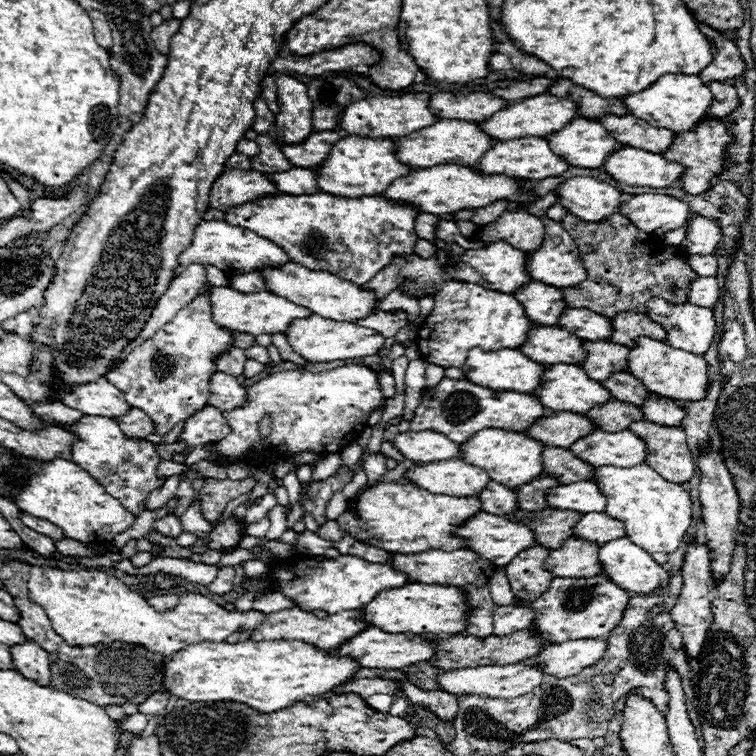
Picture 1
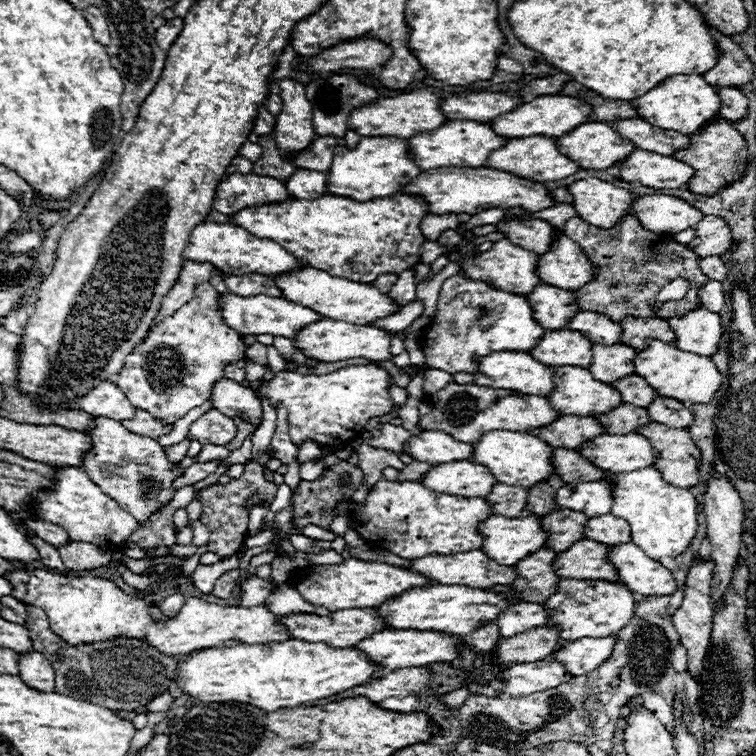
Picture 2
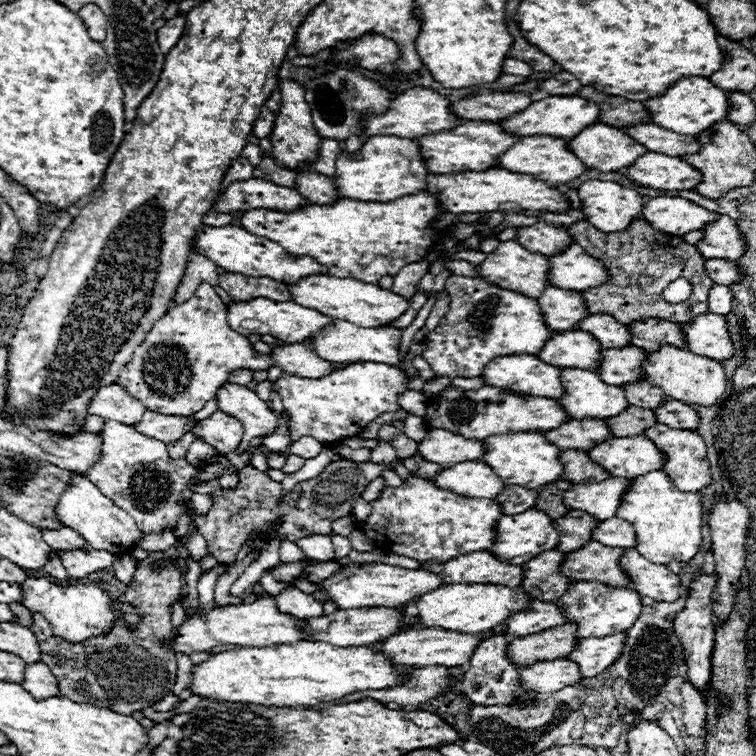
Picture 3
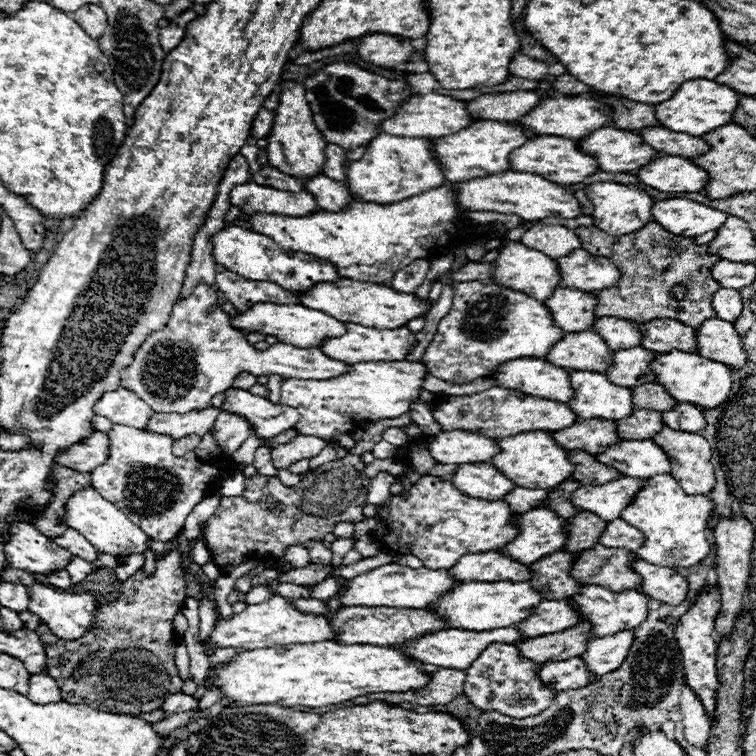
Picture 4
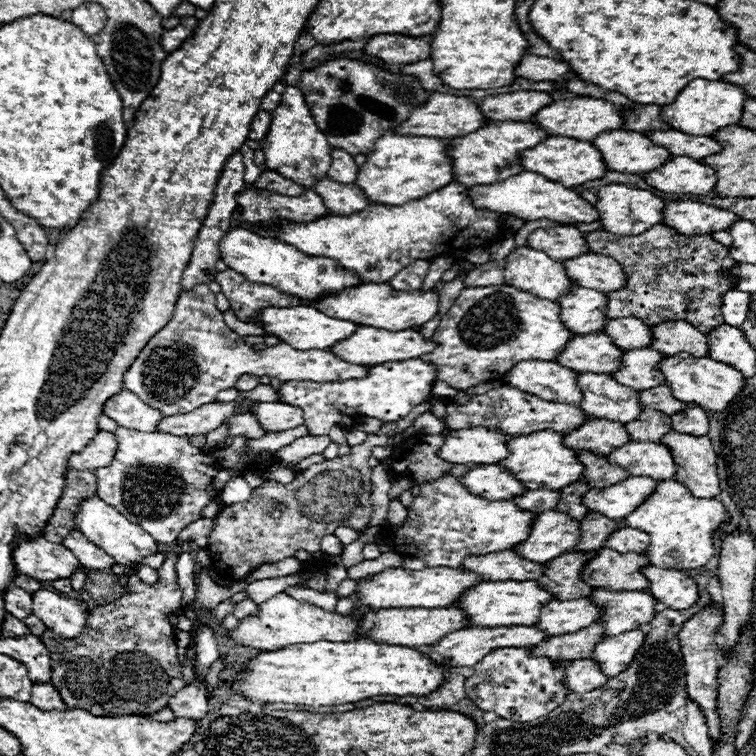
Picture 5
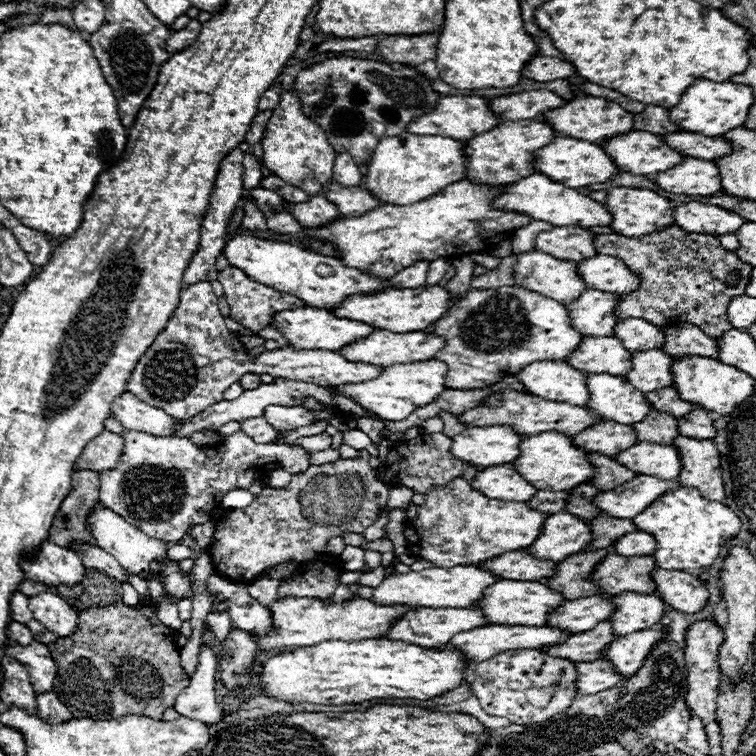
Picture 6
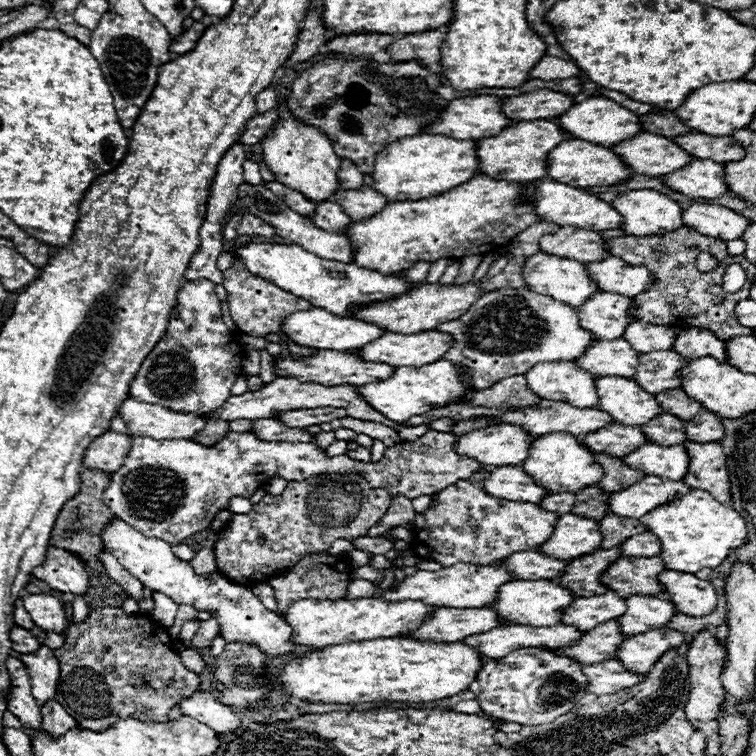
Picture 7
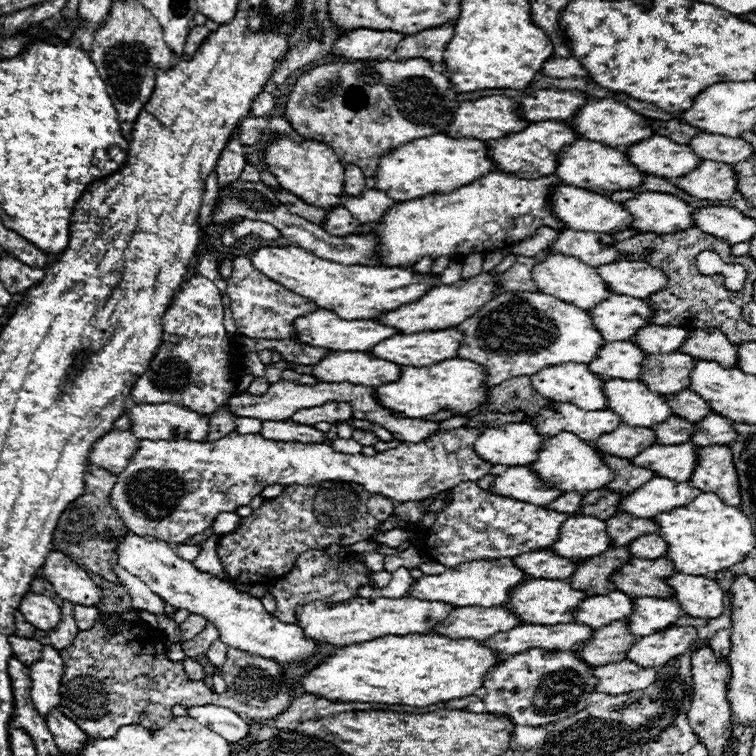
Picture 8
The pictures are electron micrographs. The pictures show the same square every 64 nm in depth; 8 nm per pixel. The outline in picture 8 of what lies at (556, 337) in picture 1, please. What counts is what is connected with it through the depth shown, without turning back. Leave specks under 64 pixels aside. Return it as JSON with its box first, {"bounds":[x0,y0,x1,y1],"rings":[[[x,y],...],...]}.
{"bounds":[588,342,644,380],"rings":[[[608,342],[598,350],[598,356],[588,364],[590,372],[608,378],[622,378],[622,380],[638,380],[644,362],[644,352],[628,342]]]}

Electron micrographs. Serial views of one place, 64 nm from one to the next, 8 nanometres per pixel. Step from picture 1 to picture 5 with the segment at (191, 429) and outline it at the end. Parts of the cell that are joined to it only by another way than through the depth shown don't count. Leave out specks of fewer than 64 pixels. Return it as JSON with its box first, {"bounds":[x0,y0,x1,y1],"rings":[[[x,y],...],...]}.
{"bounds":[224,414,266,448],"rings":[[[238,414],[238,416],[230,416],[226,422],[228,426],[228,434],[224,438],[224,448],[228,448],[236,436],[244,436],[244,438],[260,438],[266,432],[262,430],[262,426],[258,424],[256,418],[252,418],[250,414]]]}

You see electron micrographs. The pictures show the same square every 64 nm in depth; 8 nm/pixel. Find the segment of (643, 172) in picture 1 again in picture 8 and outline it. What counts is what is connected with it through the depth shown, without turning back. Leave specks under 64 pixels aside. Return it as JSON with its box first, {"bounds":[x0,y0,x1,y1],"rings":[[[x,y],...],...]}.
{"bounds":[674,160,736,200],"rings":[[[702,160],[688,176],[678,176],[674,184],[698,200],[726,200],[736,192],[732,166],[714,160]]]}

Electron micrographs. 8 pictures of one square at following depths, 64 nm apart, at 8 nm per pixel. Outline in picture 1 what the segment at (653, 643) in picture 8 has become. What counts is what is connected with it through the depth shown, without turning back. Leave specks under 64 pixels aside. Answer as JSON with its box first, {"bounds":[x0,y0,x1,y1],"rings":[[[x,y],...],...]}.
{"bounds":[532,640,606,676],"rings":[[[568,640],[548,644],[544,652],[532,658],[532,666],[544,666],[544,676],[574,676],[586,666],[600,660],[606,650],[606,640]]]}

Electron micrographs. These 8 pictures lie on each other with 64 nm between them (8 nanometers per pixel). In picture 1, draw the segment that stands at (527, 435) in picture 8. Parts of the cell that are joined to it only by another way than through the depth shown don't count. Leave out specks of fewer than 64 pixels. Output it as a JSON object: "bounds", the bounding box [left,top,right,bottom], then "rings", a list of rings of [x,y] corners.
{"bounds":[392,430,460,464],"rings":[[[432,430],[402,432],[392,440],[392,444],[406,460],[412,460],[418,464],[452,460],[452,458],[458,458],[458,452],[460,452],[460,444]]]}

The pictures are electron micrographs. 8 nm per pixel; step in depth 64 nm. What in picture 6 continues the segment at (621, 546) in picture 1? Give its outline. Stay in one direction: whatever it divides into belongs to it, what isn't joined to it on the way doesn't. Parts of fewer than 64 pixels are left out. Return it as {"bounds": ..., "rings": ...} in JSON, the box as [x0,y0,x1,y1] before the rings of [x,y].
{"bounds":[652,568,708,612],"rings":[[[656,568],[652,570],[652,580],[656,584],[656,594],[678,612],[698,612],[708,600],[708,590],[688,572]]]}

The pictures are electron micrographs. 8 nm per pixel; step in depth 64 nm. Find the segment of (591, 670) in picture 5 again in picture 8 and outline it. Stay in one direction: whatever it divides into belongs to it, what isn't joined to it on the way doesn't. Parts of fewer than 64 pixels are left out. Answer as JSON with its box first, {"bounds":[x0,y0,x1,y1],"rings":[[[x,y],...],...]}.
{"bounds":[592,660,656,694],"rings":[[[628,660],[604,664],[592,668],[592,674],[598,678],[596,692],[602,694],[622,694],[646,688],[656,676],[656,670],[636,668],[636,664],[628,664]]]}

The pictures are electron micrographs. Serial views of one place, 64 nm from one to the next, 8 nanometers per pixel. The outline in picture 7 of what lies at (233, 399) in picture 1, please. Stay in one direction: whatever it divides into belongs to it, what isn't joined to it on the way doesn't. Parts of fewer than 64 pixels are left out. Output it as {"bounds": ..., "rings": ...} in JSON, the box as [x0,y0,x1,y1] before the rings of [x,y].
{"bounds":[274,408,344,428],"rings":[[[300,408],[300,410],[288,410],[274,414],[274,420],[282,422],[288,428],[306,428],[312,424],[330,422],[336,418],[344,418],[344,408]]]}

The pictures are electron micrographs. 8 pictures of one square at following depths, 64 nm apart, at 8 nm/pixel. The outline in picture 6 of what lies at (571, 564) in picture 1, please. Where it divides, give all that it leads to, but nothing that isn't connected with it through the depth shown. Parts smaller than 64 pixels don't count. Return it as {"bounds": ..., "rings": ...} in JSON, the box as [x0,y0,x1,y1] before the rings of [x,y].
{"bounds":[592,554,656,594],"rings":[[[608,554],[594,568],[592,582],[604,594],[620,594],[620,592],[640,592],[652,594],[654,582],[650,572],[656,568],[652,556],[630,556],[624,558],[620,554]]]}

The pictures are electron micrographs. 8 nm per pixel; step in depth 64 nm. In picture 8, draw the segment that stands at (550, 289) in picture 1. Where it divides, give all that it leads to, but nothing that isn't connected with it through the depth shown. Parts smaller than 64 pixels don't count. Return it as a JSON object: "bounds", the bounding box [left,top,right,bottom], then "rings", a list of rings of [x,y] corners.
{"bounds":[586,294,652,342],"rings":[[[612,294],[594,308],[586,310],[606,342],[630,340],[640,326],[648,326],[652,308],[640,298]]]}

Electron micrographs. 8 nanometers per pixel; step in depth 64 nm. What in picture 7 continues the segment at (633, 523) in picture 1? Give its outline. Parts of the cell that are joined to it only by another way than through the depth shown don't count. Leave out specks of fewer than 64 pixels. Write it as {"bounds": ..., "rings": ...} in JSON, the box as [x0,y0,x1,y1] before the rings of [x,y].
{"bounds":[640,490,746,574],"rings":[[[690,490],[688,494],[670,500],[668,504],[660,504],[650,510],[640,522],[648,528],[648,532],[656,534],[662,552],[660,558],[668,570],[696,574],[700,568],[716,568],[734,548],[746,542],[746,522],[744,518],[730,506],[716,502],[704,490]]]}

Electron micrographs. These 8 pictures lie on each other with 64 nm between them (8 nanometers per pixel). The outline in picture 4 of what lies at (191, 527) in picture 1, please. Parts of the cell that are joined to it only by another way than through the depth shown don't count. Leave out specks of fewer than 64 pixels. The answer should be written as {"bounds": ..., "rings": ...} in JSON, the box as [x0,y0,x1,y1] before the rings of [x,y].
{"bounds":[190,540,210,566],"rings":[[[194,540],[194,542],[192,542],[190,558],[192,558],[198,566],[202,566],[202,564],[206,564],[206,562],[210,560],[210,552],[208,552],[208,548],[206,548],[204,540]]]}

